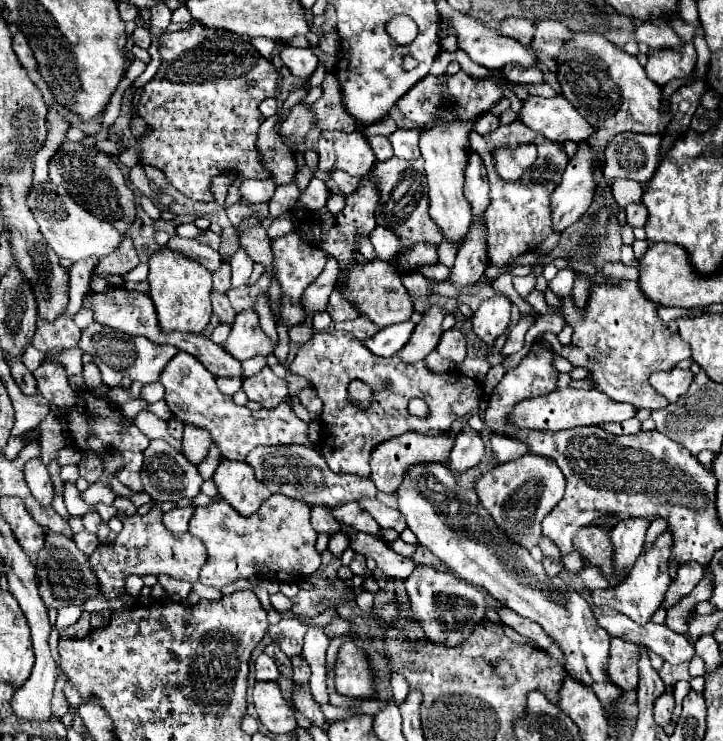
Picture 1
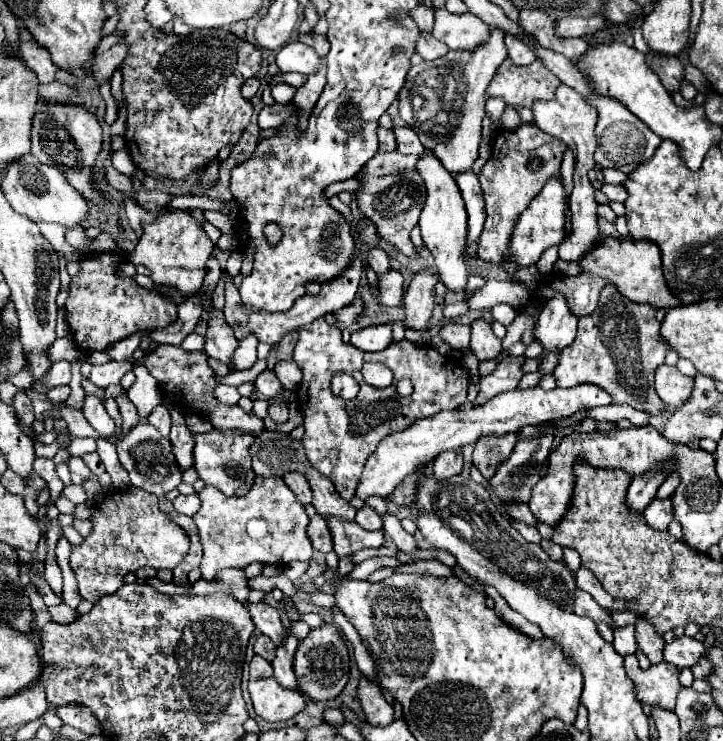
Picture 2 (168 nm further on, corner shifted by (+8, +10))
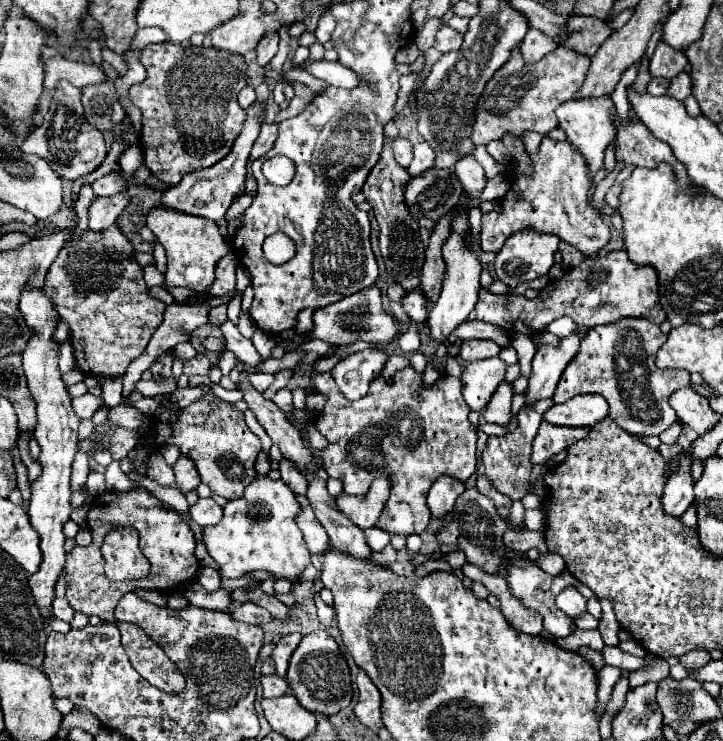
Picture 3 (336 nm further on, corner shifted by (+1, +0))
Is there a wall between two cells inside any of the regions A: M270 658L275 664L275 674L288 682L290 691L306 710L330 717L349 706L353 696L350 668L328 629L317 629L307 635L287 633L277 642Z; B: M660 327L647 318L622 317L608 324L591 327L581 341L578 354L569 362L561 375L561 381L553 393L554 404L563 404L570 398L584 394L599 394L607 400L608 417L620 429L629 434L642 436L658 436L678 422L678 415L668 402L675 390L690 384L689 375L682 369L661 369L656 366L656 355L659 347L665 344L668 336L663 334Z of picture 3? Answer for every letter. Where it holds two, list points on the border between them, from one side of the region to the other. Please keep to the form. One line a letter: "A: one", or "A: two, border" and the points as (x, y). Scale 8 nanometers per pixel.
A: two, border (303, 634), (289, 658), (286, 679)
B: one

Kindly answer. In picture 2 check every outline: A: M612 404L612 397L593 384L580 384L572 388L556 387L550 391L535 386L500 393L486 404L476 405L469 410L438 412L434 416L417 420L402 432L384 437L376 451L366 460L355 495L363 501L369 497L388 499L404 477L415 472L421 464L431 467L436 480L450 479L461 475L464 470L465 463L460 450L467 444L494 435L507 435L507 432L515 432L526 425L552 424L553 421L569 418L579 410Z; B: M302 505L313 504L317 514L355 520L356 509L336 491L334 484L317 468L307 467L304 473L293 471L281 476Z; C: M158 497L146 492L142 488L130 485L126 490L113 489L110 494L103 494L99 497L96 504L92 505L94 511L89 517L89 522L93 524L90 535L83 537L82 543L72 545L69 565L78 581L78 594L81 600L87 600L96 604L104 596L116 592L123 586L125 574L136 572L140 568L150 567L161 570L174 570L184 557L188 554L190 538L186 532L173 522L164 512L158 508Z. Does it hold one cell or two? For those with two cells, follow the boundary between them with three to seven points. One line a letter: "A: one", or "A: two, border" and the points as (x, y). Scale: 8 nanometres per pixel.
A: two, border (459, 451), (442, 451), (430, 465)
B: two, border (303, 473), (302, 475), (311, 490), (311, 503)
C: one

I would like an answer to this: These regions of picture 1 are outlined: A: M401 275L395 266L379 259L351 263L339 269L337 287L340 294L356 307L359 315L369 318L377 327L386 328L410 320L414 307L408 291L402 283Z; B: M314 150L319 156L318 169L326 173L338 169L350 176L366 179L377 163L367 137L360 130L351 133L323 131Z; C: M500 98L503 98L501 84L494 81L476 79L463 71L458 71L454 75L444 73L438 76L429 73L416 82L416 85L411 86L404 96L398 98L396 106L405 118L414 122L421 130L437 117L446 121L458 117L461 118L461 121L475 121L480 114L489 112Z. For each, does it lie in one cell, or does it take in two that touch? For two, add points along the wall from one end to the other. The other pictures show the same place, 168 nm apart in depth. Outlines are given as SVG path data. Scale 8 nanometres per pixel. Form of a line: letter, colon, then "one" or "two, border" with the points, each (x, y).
A: one
B: one
C: one

